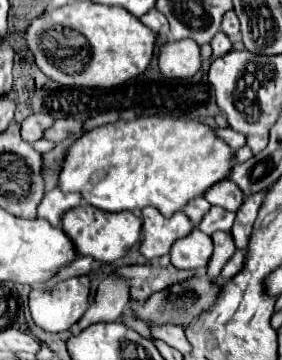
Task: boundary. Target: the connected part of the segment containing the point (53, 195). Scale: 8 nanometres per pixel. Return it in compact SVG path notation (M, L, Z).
M54 188L54 190L44 194L44 198L42 198L40 206L38 206L38 216L46 218L52 226L60 226L62 224L60 222L62 214L76 208L76 206L80 206L80 204L82 204L80 194L76 194L76 192L66 194L66 192Z

